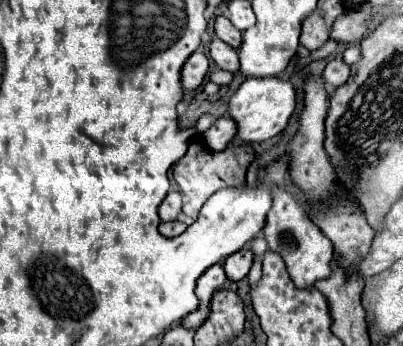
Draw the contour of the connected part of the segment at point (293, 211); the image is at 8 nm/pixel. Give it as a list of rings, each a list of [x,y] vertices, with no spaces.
[[[280,188],[272,190],[272,208],[266,216],[266,226],[262,232],[268,242],[268,248],[284,258],[288,274],[296,286],[314,286],[316,280],[326,278],[332,272],[332,242],[322,234],[322,230],[314,222],[310,222],[300,202],[296,202],[296,198],[292,198],[288,192]]]

